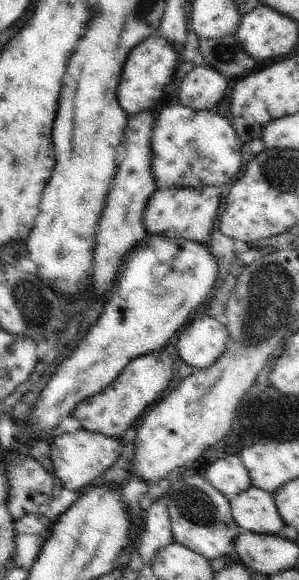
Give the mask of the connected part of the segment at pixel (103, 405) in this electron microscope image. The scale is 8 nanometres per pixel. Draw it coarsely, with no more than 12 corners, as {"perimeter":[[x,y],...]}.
{"perimeter":[[167,351],[133,359],[71,413],[121,440],[173,379]]}

